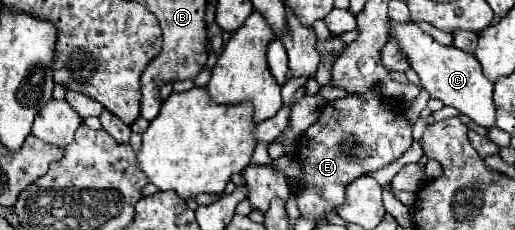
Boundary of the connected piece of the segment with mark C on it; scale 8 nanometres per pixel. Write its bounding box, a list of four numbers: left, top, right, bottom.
[388,19,496,129]

